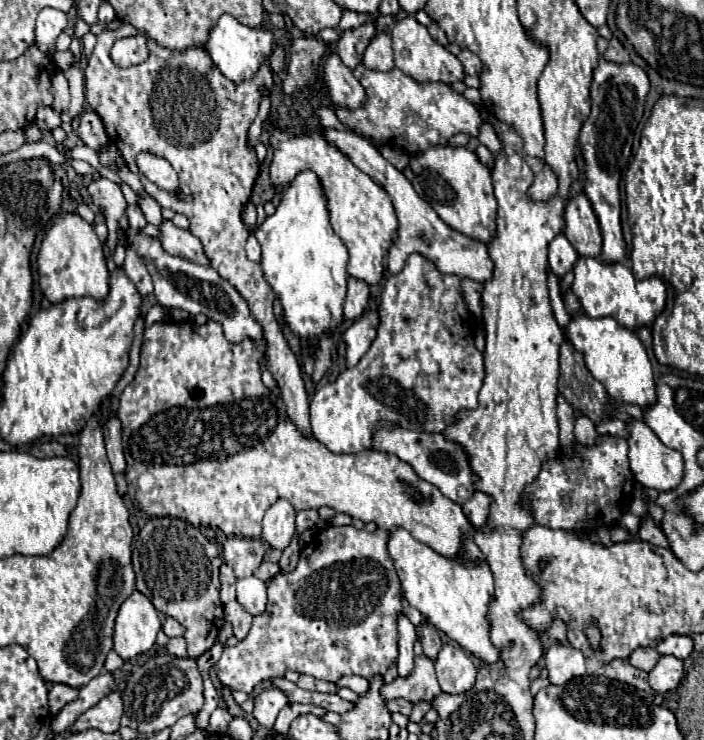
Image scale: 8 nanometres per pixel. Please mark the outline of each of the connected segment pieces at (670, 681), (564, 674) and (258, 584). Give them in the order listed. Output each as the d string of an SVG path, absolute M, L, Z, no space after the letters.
M661 656L655 668L649 672L649 686L655 692L663 694L677 688L681 678L683 678L683 662L675 656Z
M553 644L545 650L545 666L549 672L549 682L563 686L571 678L585 674L585 656L571 646Z
M255 576L237 580L237 600L253 616L265 612L267 584Z

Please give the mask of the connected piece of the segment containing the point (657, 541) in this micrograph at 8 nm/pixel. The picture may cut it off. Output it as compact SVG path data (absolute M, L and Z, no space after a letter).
M645 514L645 526L639 530L639 538L645 540L645 542L651 542L655 546L661 546L661 548L669 548L669 542L665 538L665 534L655 526L655 522L651 520L649 514Z

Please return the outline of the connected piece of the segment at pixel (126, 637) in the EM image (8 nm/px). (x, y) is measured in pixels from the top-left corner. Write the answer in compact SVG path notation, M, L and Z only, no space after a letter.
M135 590L119 608L113 648L123 660L133 660L153 648L159 628L161 620L155 606L145 594Z

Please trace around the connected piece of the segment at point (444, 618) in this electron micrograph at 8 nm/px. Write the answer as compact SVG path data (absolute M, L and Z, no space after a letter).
M397 528L391 534L389 554L395 562L395 570L399 574L409 606L417 608L431 626L435 626L447 638L457 642L463 650L477 656L485 664L495 664L501 652L489 638L491 624L487 620L487 610L495 592L493 574L487 564L465 568L461 560L449 560L437 554L427 544L415 540L409 532L403 532L403 528Z

